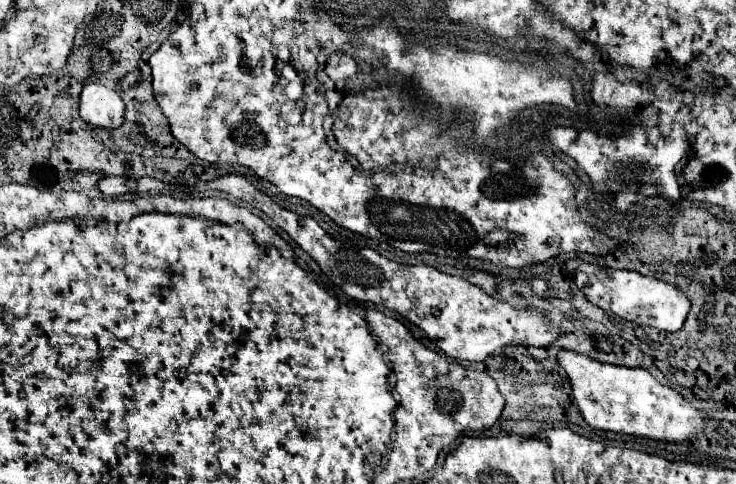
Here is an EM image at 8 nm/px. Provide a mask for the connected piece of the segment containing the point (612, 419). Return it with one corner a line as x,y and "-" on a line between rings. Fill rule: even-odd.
560,351
558,361
570,377
574,399
584,421
590,427
648,437
662,443
686,443
706,433
706,421
700,411
676,389
658,383
646,369
628,369
620,365
598,363
586,355

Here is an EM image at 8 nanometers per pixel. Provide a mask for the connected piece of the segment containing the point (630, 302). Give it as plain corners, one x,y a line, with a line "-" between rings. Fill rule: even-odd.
570,259
566,263
566,271
574,277
576,285
582,289
582,293
592,301
594,305
602,307
604,311
610,311
622,319
628,319
638,325
650,325
656,329
664,329
670,333
676,333
682,329
686,315
690,311
690,299
684,291
680,291
676,285
658,281
654,277
644,277
636,271
620,271
620,269
608,269
604,279
598,279
586,261
582,259

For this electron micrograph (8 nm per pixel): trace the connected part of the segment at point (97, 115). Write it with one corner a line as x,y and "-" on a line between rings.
98,83
84,85
80,93
80,117
100,129
116,129
124,123
124,101
122,97

